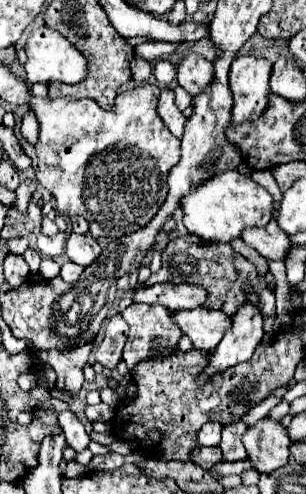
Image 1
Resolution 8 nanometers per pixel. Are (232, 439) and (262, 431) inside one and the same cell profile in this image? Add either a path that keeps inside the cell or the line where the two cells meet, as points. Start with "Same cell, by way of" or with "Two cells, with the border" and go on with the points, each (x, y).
Two cells, with the border (248, 459), (249, 455), (246, 451), (246, 448), (244, 447), (242, 439), (244, 433), (249, 428)

